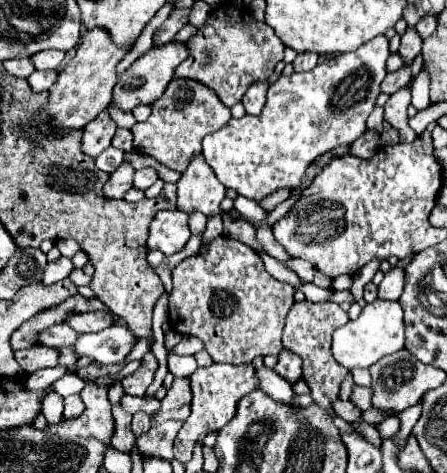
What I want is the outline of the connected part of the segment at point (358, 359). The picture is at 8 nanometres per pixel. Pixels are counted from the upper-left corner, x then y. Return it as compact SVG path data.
M374 300L366 304L358 320L350 320L346 326L334 332L332 340L332 354L334 358L348 370L352 368L370 368L380 358L394 354L404 348L406 342L406 328L404 328L404 310L398 300Z

